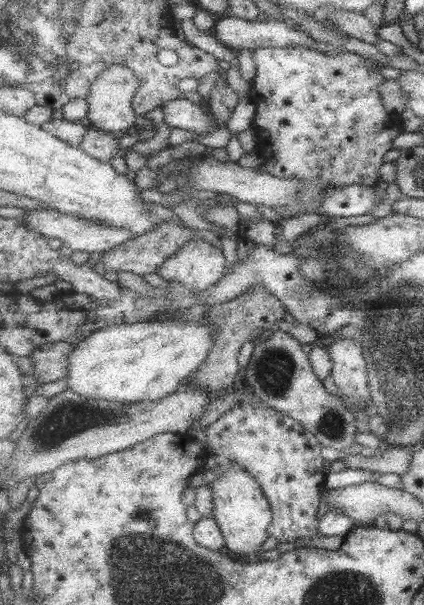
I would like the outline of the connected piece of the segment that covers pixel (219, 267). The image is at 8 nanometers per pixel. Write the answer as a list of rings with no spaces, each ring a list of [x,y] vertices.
[[[194,237],[161,265],[158,275],[166,281],[182,282],[201,296],[226,276],[225,270],[227,257],[222,248]]]

